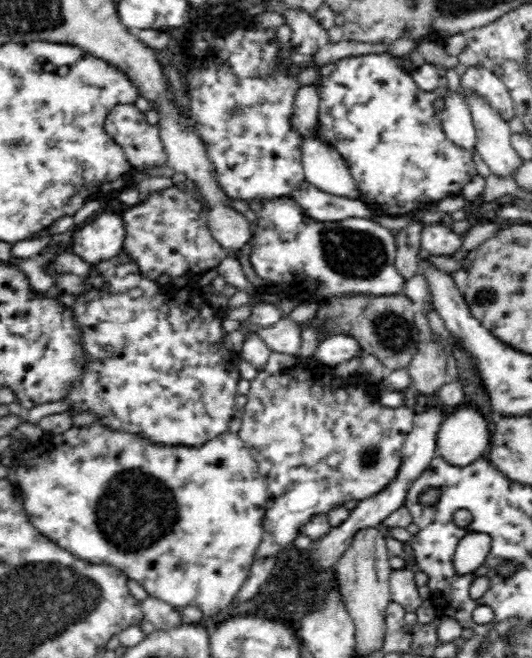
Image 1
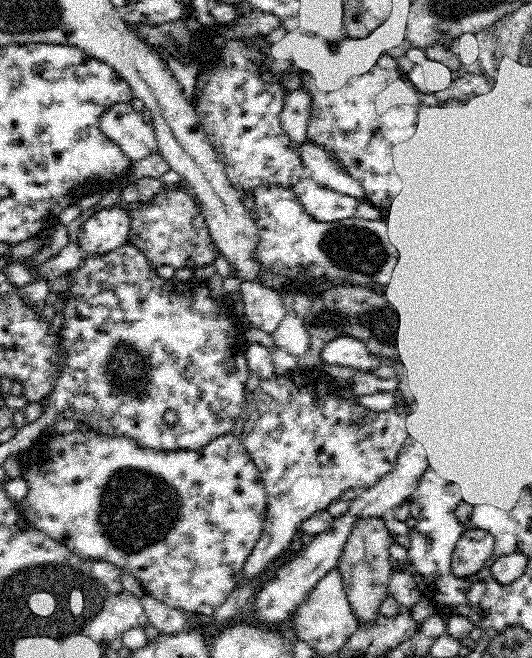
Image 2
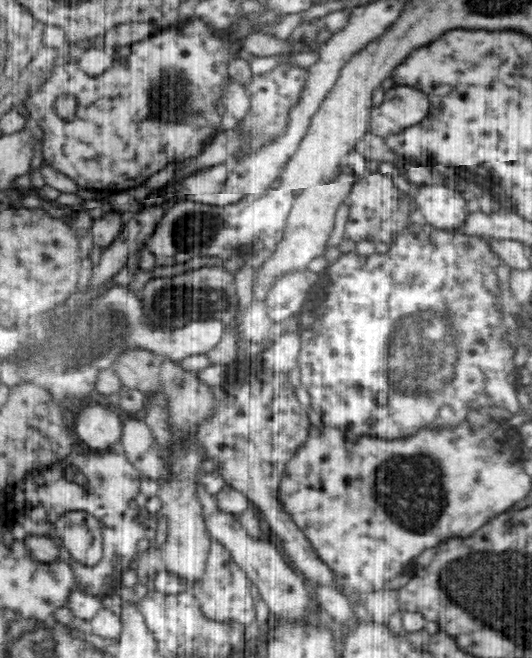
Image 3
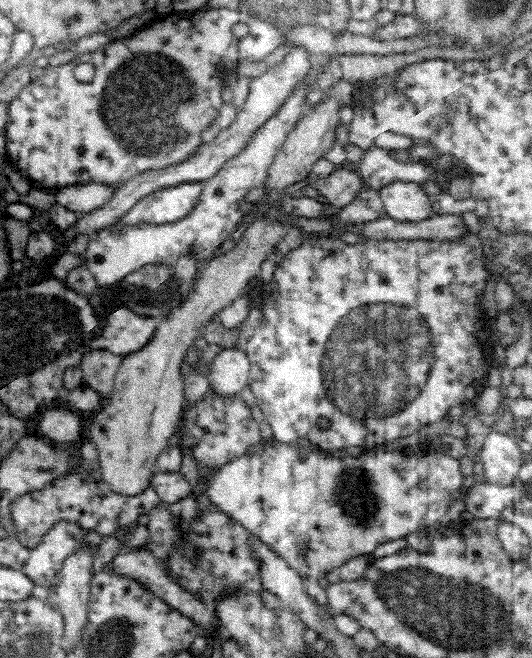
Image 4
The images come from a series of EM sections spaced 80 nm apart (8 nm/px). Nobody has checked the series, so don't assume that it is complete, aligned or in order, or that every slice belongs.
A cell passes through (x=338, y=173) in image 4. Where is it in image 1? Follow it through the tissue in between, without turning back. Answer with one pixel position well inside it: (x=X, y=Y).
(x=165, y=234)

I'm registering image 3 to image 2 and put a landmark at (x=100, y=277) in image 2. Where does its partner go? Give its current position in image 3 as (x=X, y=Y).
(x=450, y=260)

